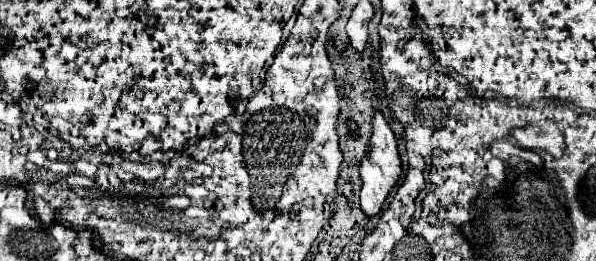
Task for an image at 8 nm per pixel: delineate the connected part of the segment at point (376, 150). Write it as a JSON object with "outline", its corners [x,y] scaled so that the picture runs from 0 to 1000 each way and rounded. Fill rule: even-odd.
{"outline":[[[629,425],[629,441],[626,441],[626,510],[622,510],[619,556],[622,556],[622,571],[616,586],[616,609],[606,617],[606,686],[609,686],[606,801],[616,824],[633,824],[639,808],[649,747],[656,739],[656,724],[663,716],[663,701],[673,670],[673,609],[669,609],[669,586],[666,586],[663,517],[659,517],[653,471],[643,456],[639,425]]]}

